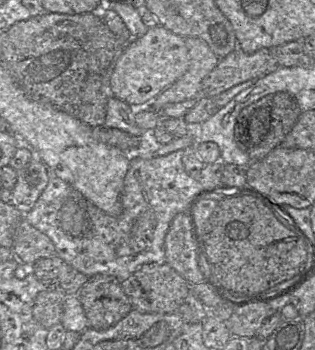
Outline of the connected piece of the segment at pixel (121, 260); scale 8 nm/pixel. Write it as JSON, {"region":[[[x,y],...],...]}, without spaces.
{"region":[[[177,150],[164,156],[130,159],[121,192],[122,213],[117,217],[104,213],[60,179],[52,169],[47,168],[48,184],[34,207],[23,214],[23,218],[48,236],[55,246],[56,255],[79,272],[88,277],[111,275],[123,281],[144,264],[166,263],[164,240],[170,223],[178,213],[189,212],[193,198],[202,189],[198,179],[186,173],[182,162],[183,154],[184,150]]]}

